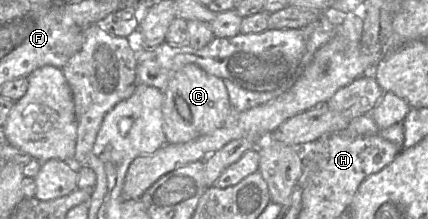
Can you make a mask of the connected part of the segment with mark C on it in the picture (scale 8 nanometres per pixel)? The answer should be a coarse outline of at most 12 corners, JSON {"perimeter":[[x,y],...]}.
{"perimeter":[[196,64],[163,92],[169,144],[221,128],[232,112],[224,80]]}

